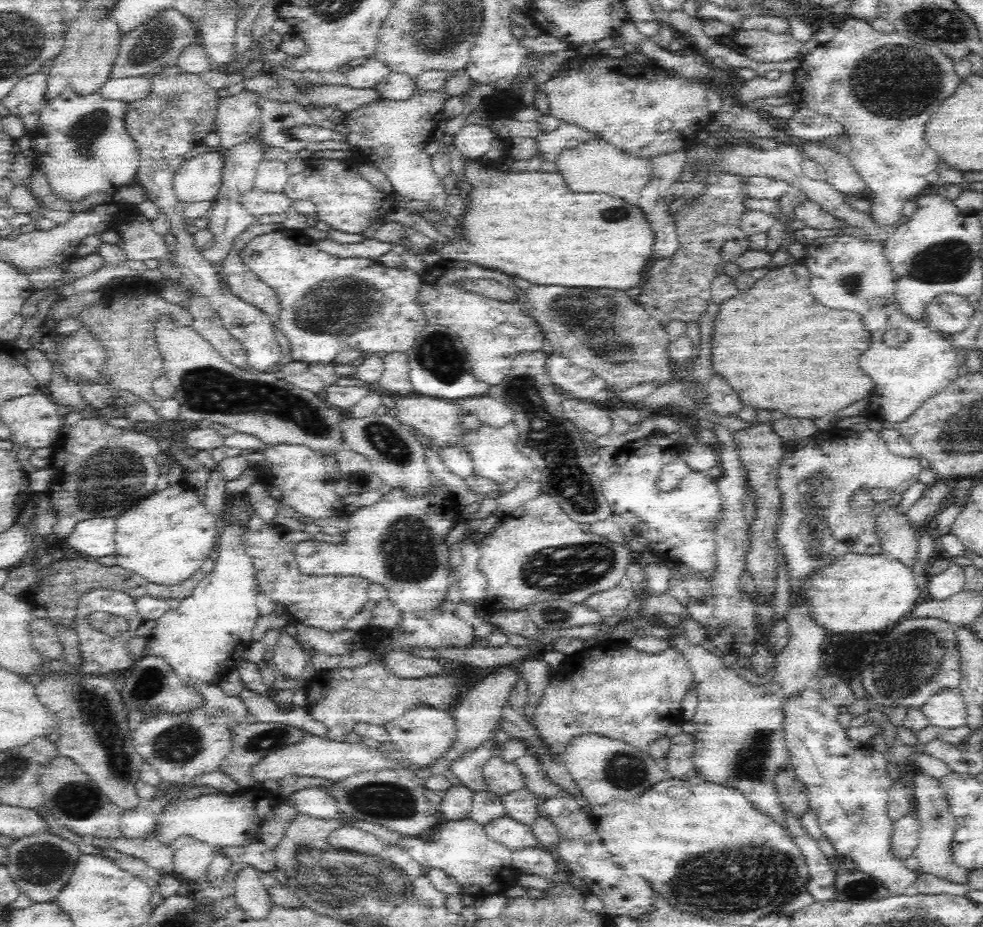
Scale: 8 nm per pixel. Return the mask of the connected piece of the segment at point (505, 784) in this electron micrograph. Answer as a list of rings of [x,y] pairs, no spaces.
[[[498,754],[484,764],[483,777],[488,792],[496,796],[525,788],[519,768],[513,763],[505,762]]]

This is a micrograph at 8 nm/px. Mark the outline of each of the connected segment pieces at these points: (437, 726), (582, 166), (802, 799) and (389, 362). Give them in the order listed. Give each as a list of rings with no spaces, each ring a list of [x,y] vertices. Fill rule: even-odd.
[[[426,704],[414,705],[401,717],[386,723],[384,727],[393,750],[399,752],[407,766],[414,768],[425,769],[432,766],[438,758],[444,756],[456,740],[456,727],[451,713]]]
[[[592,139],[576,148],[566,148],[555,160],[557,173],[561,174],[572,192],[599,192],[622,199],[634,200],[652,180],[652,167],[648,159],[616,148],[604,139]]]
[[[790,764],[780,768],[774,780],[783,810],[801,819],[809,808],[808,789],[797,780]]]
[[[389,352],[381,359],[384,370],[376,386],[380,386],[393,398],[415,394],[409,379],[410,367],[407,353]]]

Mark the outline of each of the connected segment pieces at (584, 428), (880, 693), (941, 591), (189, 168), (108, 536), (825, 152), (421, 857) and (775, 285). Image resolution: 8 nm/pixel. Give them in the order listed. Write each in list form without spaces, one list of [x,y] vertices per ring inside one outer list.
[[[566,396],[562,400],[562,410],[568,420],[572,421],[574,426],[581,432],[604,436],[614,431],[612,421],[610,420],[610,411],[596,406],[595,402],[581,401]]]
[[[905,620],[900,622],[892,632],[882,640],[878,648],[878,656],[874,656],[874,664],[862,670],[859,676],[865,690],[866,696],[870,697],[870,706],[904,706],[918,708],[934,693],[943,688],[958,689],[961,679],[959,650],[957,638],[952,625],[946,621],[936,620]]]
[[[950,560],[948,568],[937,575],[931,575],[927,579],[927,586],[924,589],[924,598],[931,601],[942,602],[949,596],[962,591],[964,586],[964,565],[961,566]]]
[[[212,149],[184,161],[174,173],[173,191],[181,205],[214,201],[222,182],[223,151]]]
[[[112,517],[83,520],[59,545],[82,556],[91,556],[92,560],[110,556],[116,550],[115,528],[116,519]]]
[[[804,141],[798,148],[806,159],[815,160],[825,168],[825,181],[830,183],[836,192],[844,197],[869,197],[865,182],[852,166],[846,152],[840,153],[814,141]]]
[[[470,817],[467,819],[448,821],[443,825],[437,825],[433,828],[430,836],[402,836],[398,841],[398,845],[404,848],[404,850],[407,850],[408,854],[416,860],[416,862],[419,862],[424,870],[437,868],[446,872],[450,878],[457,880],[458,884],[463,886],[463,892],[470,894],[474,900],[490,895],[504,894],[505,889],[517,884],[517,877],[521,874],[511,864],[512,851],[498,843],[498,841],[492,840],[487,835],[485,827]]]
[[[800,261],[790,262],[780,269],[770,270],[766,276],[754,283],[752,290],[738,292],[733,297],[725,300],[719,306],[719,312],[715,316],[711,339],[711,363],[713,372],[719,374],[728,382],[734,388],[734,392],[738,392],[738,396],[742,398],[742,404],[744,406],[754,406],[757,410],[780,410],[780,412],[784,412],[786,417],[807,418],[814,423],[818,432],[822,432],[831,428],[832,424],[835,424],[838,420],[837,414],[840,410],[844,410],[846,406],[854,404],[856,400],[866,398],[872,392],[872,386],[874,386],[872,380],[858,366],[858,358],[870,346],[870,334],[866,332],[866,328],[862,324],[862,318],[858,314],[848,312],[848,310],[832,310],[832,308],[826,308],[820,302],[816,302],[812,298],[812,294],[808,292],[808,284],[810,284],[808,269]]]

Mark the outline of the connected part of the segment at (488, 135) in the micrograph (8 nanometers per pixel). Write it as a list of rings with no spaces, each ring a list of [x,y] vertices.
[[[464,125],[460,134],[453,138],[453,144],[465,160],[478,161],[490,150],[496,136],[489,127]]]

